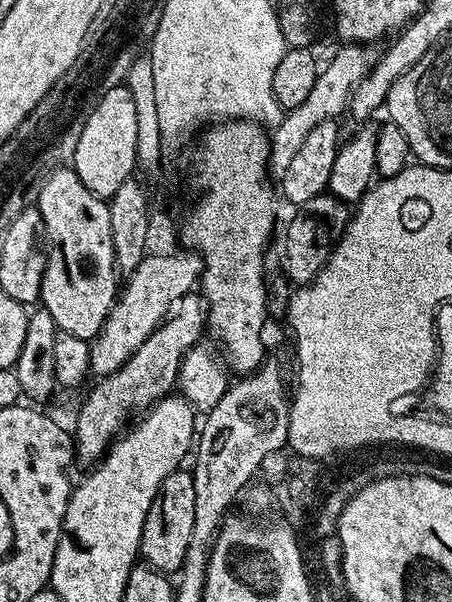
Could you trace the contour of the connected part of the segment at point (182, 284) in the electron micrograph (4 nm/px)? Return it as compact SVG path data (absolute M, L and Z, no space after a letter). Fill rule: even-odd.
M192 250L182 252L149 253L143 257L135 272L128 276L128 283L124 290L120 290L101 332L90 342L90 365L94 376L107 376L121 368L162 323L172 305L196 288L205 268L203 259Z

